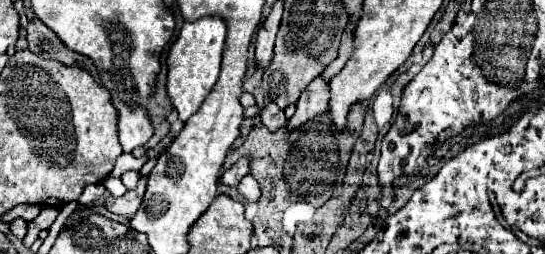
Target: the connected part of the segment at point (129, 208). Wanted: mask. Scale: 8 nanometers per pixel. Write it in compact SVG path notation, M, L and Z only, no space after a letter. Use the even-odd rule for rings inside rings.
M141 177L141 179L139 179L139 185L137 185L133 191L127 191L127 193L121 195L121 197L109 197L109 199L105 201L105 207L107 207L111 213L117 213L117 215L123 215L123 217L131 219L131 215L135 215L137 209L141 207L141 203L143 203L145 187L147 187L147 177Z

